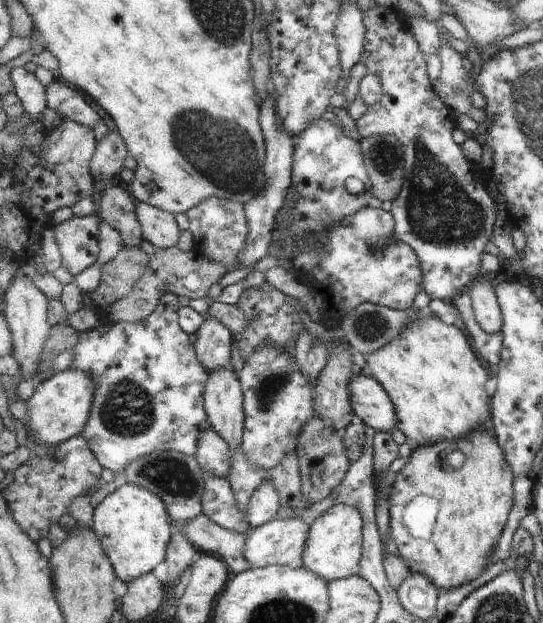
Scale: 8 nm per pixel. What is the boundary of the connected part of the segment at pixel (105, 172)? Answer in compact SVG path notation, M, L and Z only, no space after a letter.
M111 130L99 142L95 156L91 160L90 171L94 183L103 182L110 185L111 178L121 174L126 167L127 157L130 155L123 135L116 130Z

